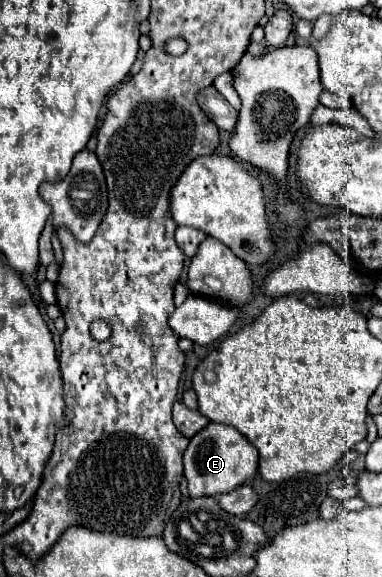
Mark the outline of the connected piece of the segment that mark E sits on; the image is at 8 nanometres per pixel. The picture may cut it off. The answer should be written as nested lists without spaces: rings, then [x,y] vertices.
[[[208,423],[190,439],[184,451],[184,477],[192,497],[216,497],[238,489],[258,473],[258,449],[234,427],[224,423]]]

